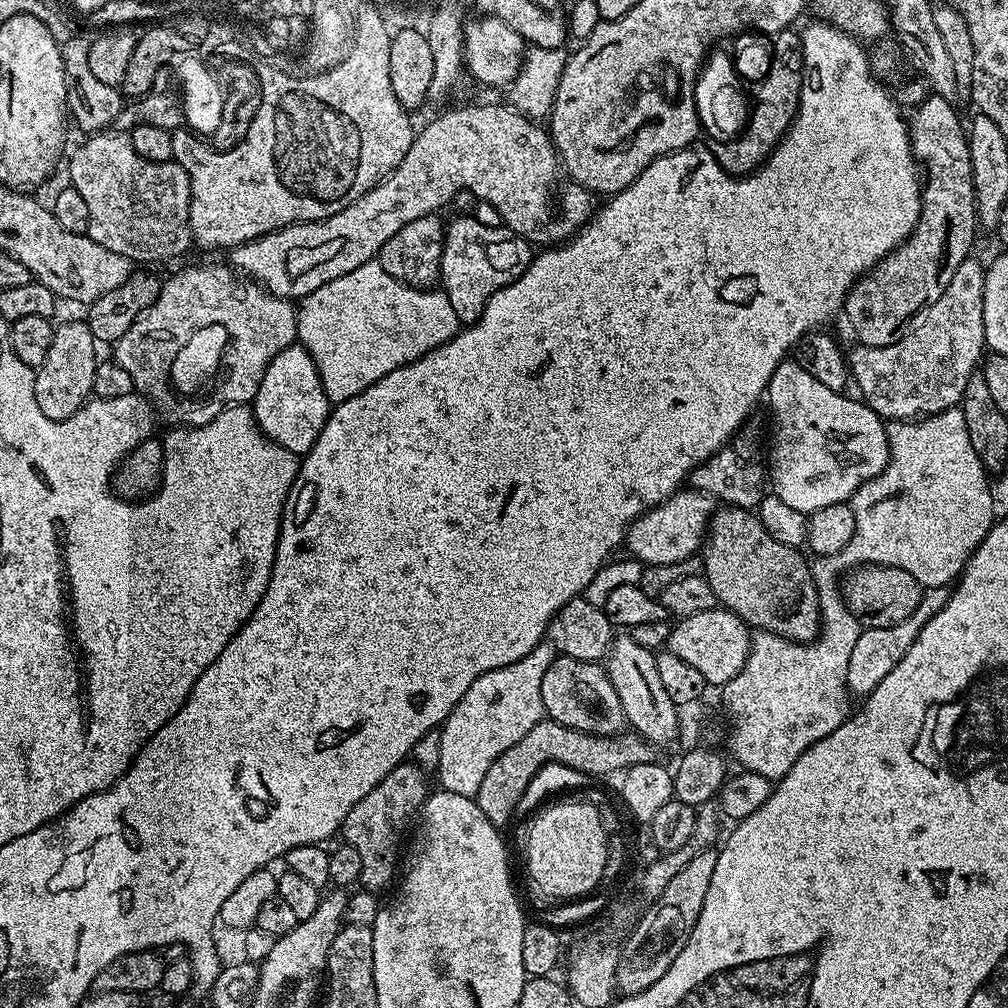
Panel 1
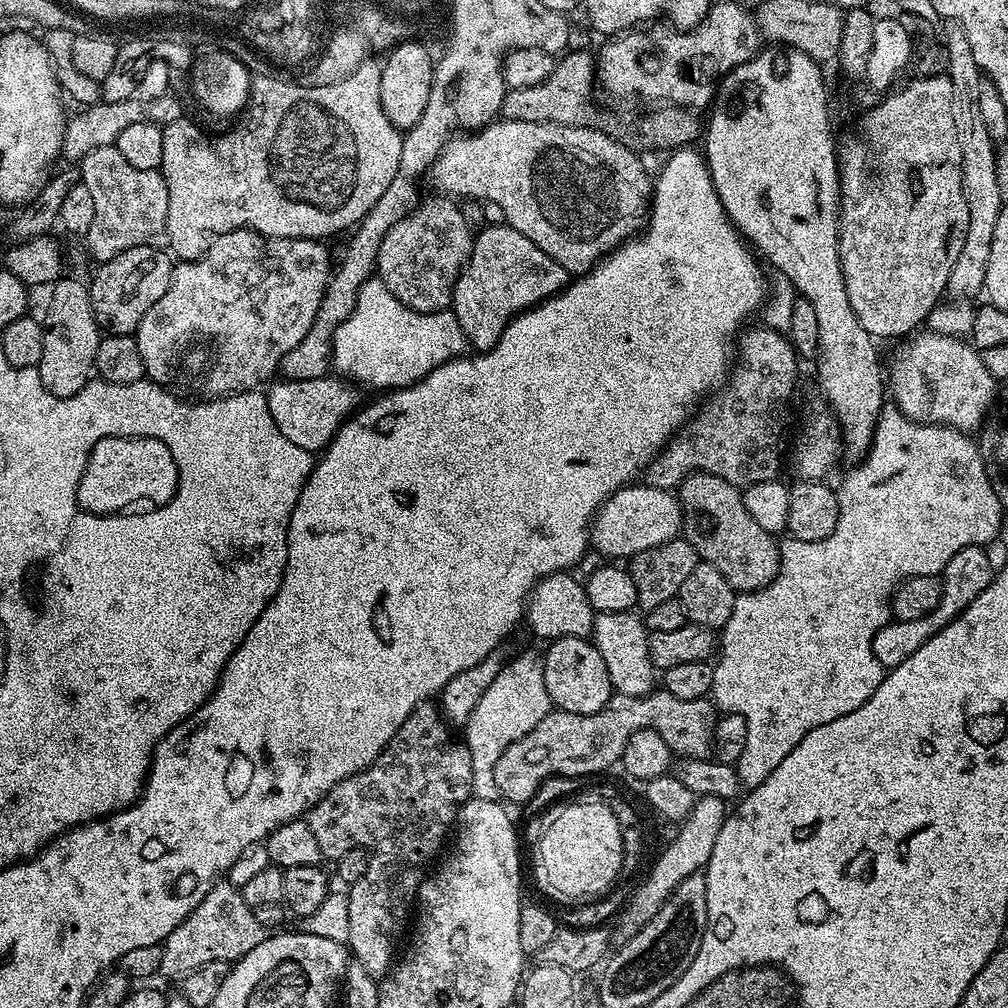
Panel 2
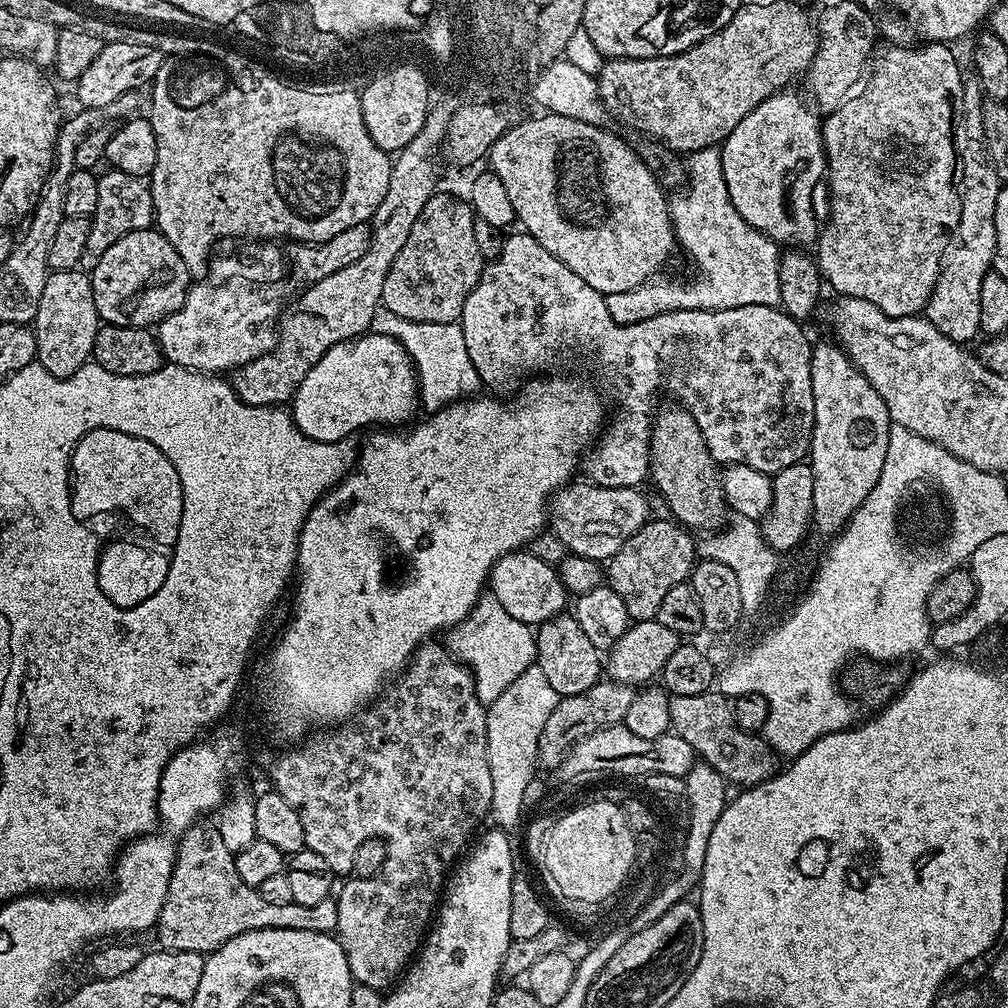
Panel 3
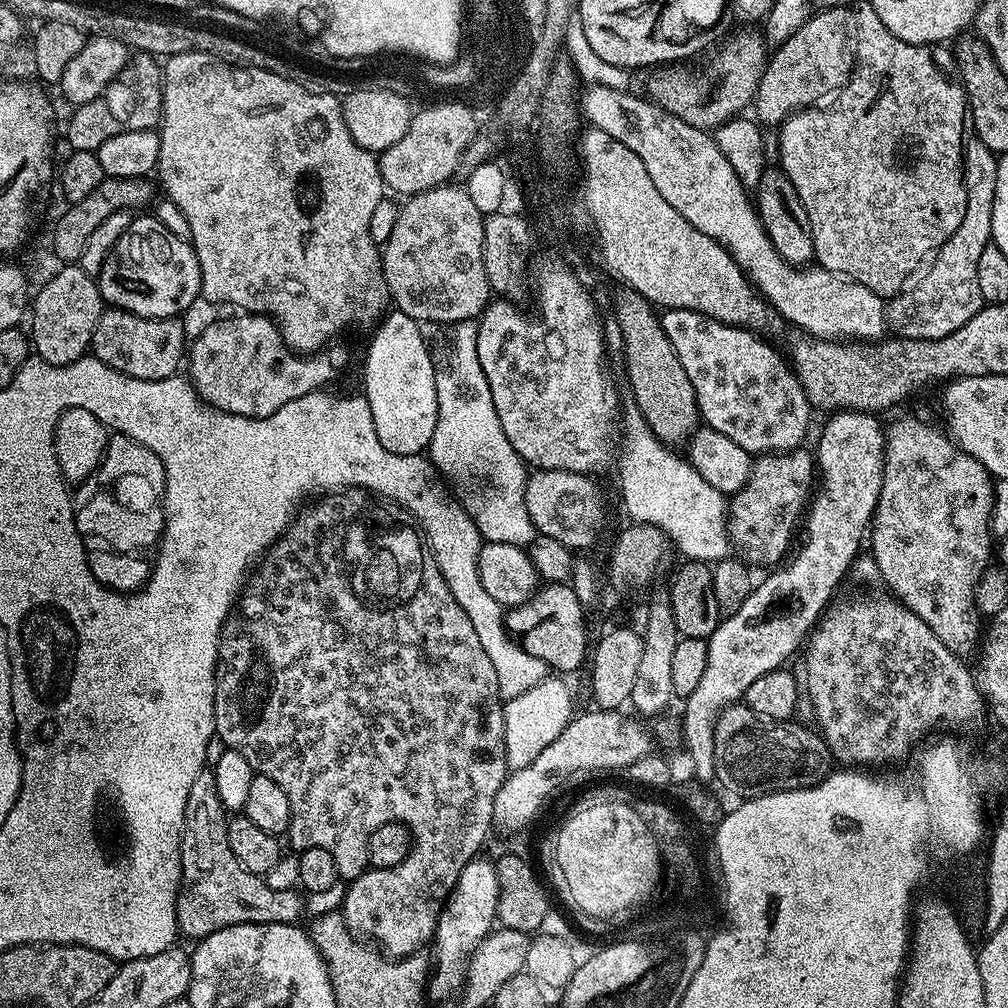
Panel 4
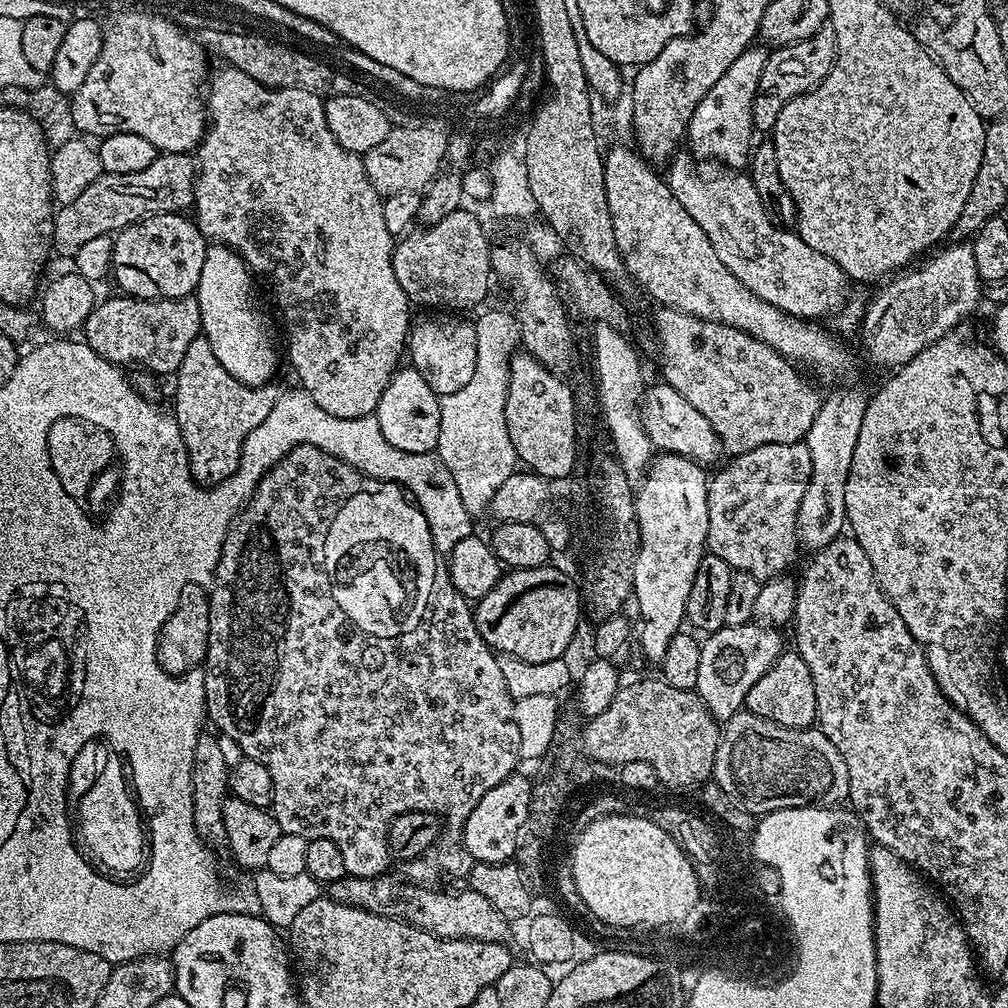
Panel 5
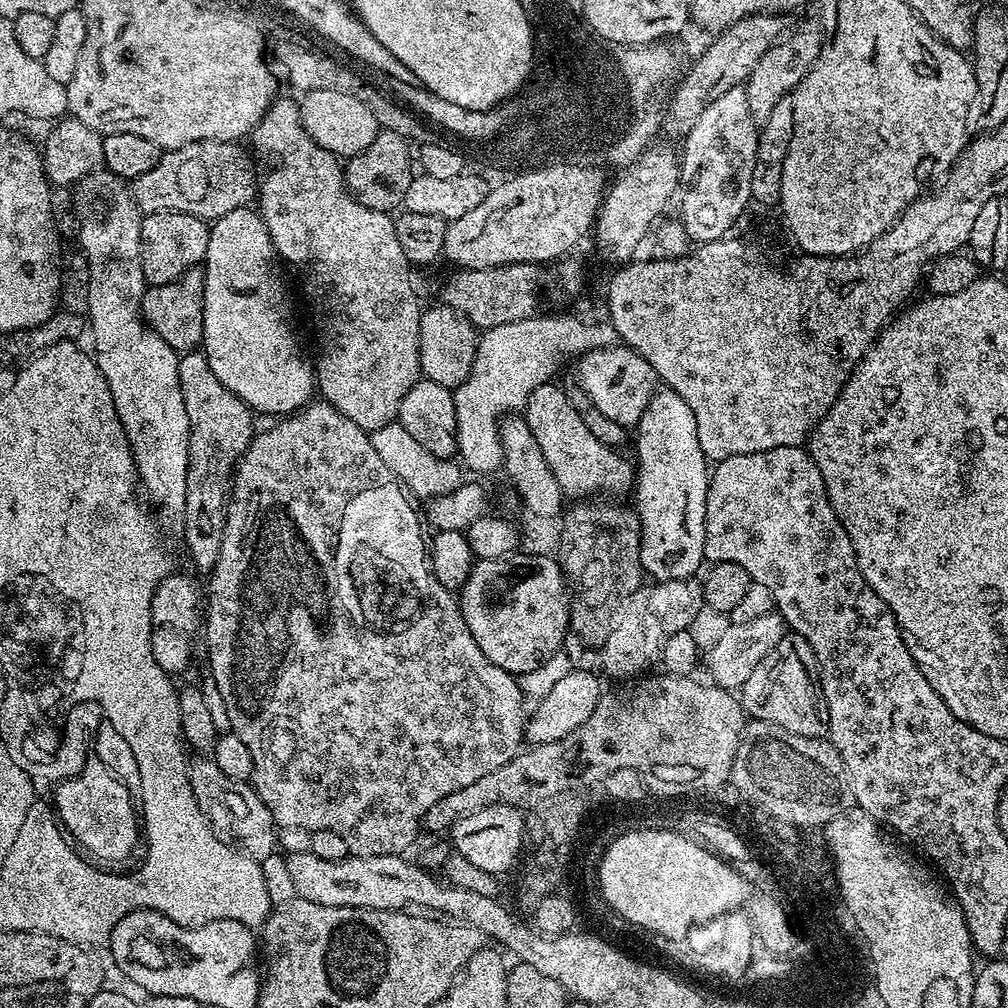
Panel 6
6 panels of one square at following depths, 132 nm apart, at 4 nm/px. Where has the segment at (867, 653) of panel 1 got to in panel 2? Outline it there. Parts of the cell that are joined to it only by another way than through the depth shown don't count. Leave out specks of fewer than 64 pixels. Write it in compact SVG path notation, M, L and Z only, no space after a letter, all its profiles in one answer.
M976 545L974 547L964 547L944 567L941 573L940 581L942 586L942 598L939 599L938 606L928 615L922 618L908 621L891 621L874 636L872 649L875 657L878 658L881 665L885 668L893 668L910 658L919 647L942 631L958 616L964 612L966 606L974 602L974 598L981 594L982 590L989 585L993 577L993 571L990 570L990 560L983 547Z

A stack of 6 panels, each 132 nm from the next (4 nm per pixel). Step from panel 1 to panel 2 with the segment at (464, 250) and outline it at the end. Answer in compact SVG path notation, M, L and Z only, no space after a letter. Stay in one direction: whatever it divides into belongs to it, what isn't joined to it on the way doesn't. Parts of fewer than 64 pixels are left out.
M505 223L485 226L475 233L472 253L454 286L450 310L458 318L465 341L473 349L487 350L502 338L502 330L515 316L555 296L569 283L569 272L550 254L542 254L526 234L518 234Z

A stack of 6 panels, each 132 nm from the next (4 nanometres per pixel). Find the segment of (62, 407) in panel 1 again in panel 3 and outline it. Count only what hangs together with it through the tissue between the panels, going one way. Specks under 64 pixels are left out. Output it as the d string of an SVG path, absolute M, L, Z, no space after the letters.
M80 270L49 271L34 321L36 360L40 365L60 380L67 380L83 364L89 363L94 338L101 326L100 315L94 306L91 279L85 273L83 276Z

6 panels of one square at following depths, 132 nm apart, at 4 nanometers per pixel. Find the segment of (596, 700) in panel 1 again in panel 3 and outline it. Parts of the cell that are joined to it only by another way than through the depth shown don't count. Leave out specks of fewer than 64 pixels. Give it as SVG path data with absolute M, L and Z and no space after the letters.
M561 614L553 620L546 621L535 629L536 663L546 674L550 686L561 696L582 694L590 686L599 684L602 679L602 652L586 638L585 631L577 622L575 615Z

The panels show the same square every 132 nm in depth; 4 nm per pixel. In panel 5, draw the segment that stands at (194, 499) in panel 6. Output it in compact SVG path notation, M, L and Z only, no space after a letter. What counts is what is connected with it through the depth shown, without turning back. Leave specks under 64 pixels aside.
M202 334L190 342L186 355L182 357L182 366L178 366L174 373L175 380L174 415L188 451L192 476L201 486L221 484L226 478L236 475L242 446L250 430L262 426L270 410L274 410L282 391L281 385L269 382L250 386L238 382L238 378L234 378L218 358L214 358L214 349Z

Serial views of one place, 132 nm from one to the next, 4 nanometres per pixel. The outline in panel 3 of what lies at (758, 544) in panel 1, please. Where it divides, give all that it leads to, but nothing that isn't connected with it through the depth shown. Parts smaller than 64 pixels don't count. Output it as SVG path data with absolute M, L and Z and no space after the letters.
M683 406L675 407L661 407L652 422L648 447L651 483L656 483L657 490L673 512L671 515L685 528L696 534L719 532L730 516L720 477L721 465L710 454L706 438L702 438L702 430L698 430L698 422L694 422Z

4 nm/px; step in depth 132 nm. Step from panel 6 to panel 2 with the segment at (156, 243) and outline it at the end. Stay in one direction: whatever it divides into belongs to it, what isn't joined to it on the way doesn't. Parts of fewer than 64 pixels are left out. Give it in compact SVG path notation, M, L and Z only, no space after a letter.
M134 246L103 261L97 267L100 269L97 270L96 277L88 284L96 323L105 333L113 336L133 335L142 322L142 314L146 314L146 310L150 310L150 306L154 306L154 302L166 294L173 267L173 257L163 247L154 246Z

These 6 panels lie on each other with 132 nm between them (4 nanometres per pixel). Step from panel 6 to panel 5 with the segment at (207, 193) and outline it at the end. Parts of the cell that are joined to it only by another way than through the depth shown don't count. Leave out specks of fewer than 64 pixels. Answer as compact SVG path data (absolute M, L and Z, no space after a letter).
M165 152L157 155L146 170L134 174L102 174L74 202L59 205L52 218L52 247L57 256L73 256L86 242L95 245L99 236L115 234L148 216L163 212L183 213L191 209L196 195L197 163L191 155Z

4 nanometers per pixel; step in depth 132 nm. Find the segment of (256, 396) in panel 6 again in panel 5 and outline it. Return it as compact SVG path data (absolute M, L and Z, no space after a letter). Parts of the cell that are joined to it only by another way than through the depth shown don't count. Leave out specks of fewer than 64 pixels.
M213 243L206 254L206 262L202 262L202 278L198 278L198 286L194 293L198 306L200 307L200 326L202 335L208 339L210 346L214 349L214 358L238 378L238 382L258 386L269 383L272 376L282 364L282 356L276 353L276 340L272 337L272 328L268 325L268 320L264 317L264 312L260 309L260 304L256 301L256 284L254 273L244 259L238 253L223 244Z

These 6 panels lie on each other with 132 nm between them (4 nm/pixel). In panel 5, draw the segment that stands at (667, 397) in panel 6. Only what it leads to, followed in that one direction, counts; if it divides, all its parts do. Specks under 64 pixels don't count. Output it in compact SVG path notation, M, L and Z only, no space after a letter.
M660 454L648 465L638 487L635 489L636 523L640 530L640 553L634 559L632 596L634 607L644 621L638 624L640 648L652 662L666 658L666 646L670 638L681 631L686 617L686 598L690 598L690 586L694 586L694 574L698 574L698 562L706 554L708 542L708 481L709 473L695 464L690 456Z

